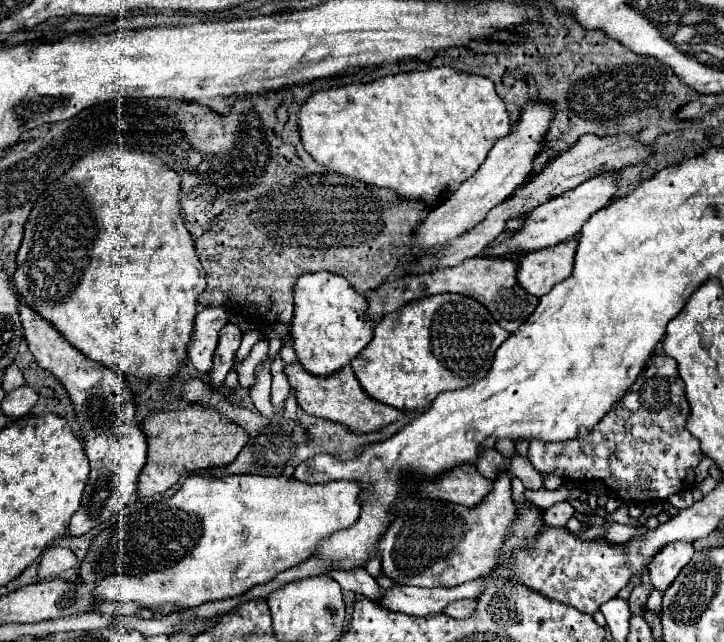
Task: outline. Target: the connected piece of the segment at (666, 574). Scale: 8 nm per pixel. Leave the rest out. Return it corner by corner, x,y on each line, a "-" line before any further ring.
672,542
668,546
662,546
662,550
656,552
652,562
648,564
652,586
662,592
668,590
680,570
690,562
692,554
694,546
690,542

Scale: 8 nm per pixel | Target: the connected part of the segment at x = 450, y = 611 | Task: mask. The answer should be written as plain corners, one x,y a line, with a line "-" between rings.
460,600
460,602
452,602
444,608
444,614
452,616
452,618
468,618
468,614
472,614
474,610
474,600

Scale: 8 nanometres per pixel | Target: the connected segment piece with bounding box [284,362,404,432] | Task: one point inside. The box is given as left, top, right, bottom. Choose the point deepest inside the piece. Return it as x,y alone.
338,397

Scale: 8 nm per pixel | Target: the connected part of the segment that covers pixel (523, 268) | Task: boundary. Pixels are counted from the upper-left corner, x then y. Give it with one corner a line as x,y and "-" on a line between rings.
576,238
526,254
518,266
518,284
532,296
540,298
548,294
558,282
568,278
574,268

